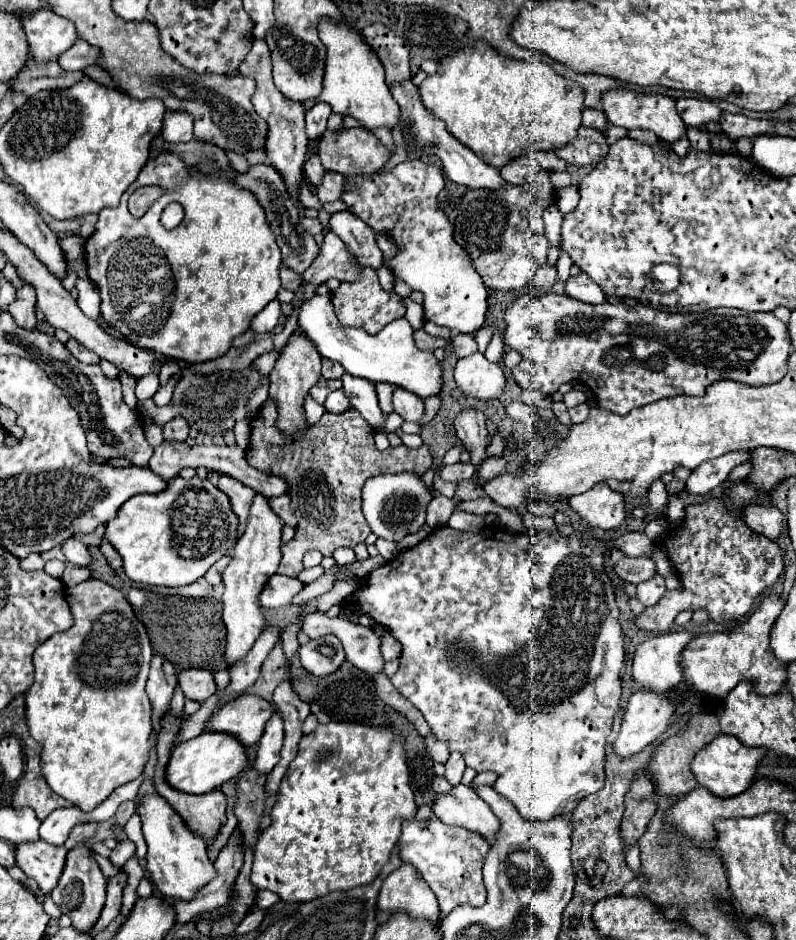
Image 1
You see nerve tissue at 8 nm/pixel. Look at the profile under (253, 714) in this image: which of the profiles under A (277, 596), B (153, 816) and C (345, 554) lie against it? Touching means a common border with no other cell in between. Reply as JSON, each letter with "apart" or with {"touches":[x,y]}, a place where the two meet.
{"A":"apart","B":"apart","C":"apart"}

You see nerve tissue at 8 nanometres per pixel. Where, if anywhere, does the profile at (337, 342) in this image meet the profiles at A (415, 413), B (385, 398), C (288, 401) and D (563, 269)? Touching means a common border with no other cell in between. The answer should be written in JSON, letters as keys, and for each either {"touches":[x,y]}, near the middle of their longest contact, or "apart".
{"A":{"touches":[412,392]},"B":{"touches":[387,383]},"C":{"touches":[312,342]},"D":"apart"}

